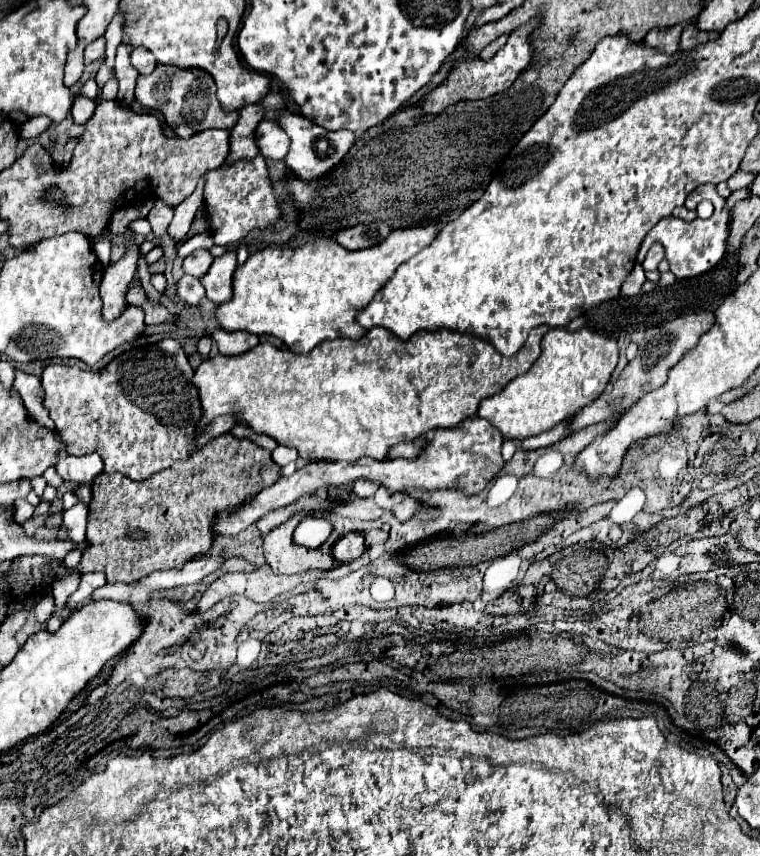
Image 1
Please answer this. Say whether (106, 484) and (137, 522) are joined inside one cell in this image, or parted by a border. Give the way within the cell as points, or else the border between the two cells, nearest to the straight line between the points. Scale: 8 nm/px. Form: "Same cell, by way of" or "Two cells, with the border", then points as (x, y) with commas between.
Same cell, by way of (110, 510)

